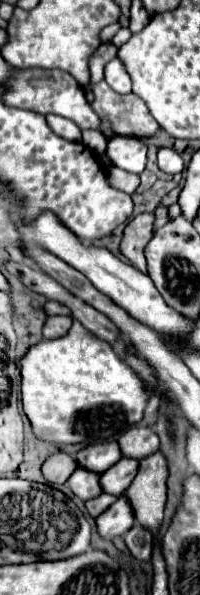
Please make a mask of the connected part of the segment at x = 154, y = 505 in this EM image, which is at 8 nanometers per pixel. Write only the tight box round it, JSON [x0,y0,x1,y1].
[125,452,169,534]

